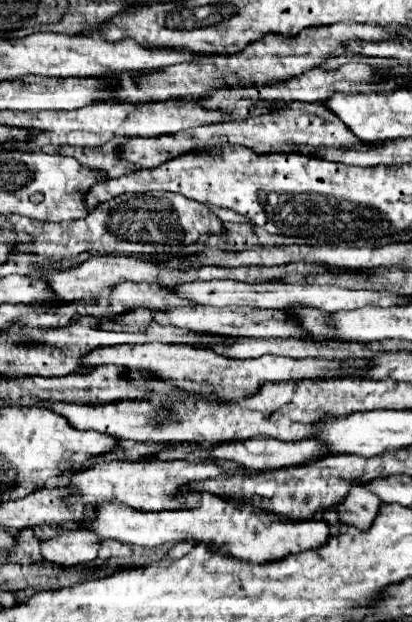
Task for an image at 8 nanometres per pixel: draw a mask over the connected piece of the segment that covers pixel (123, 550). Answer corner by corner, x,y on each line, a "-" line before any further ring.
102,540
100,542
98,558
102,558
102,560
108,560
112,556
128,556
128,554
130,554
130,548
126,544
120,544
114,540

